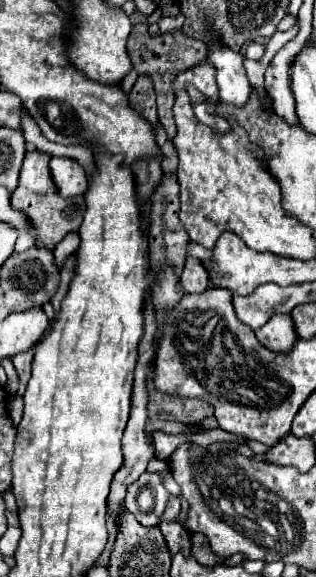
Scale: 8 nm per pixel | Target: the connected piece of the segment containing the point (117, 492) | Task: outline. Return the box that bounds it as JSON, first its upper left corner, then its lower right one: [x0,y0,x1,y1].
[108,292,156,520]

